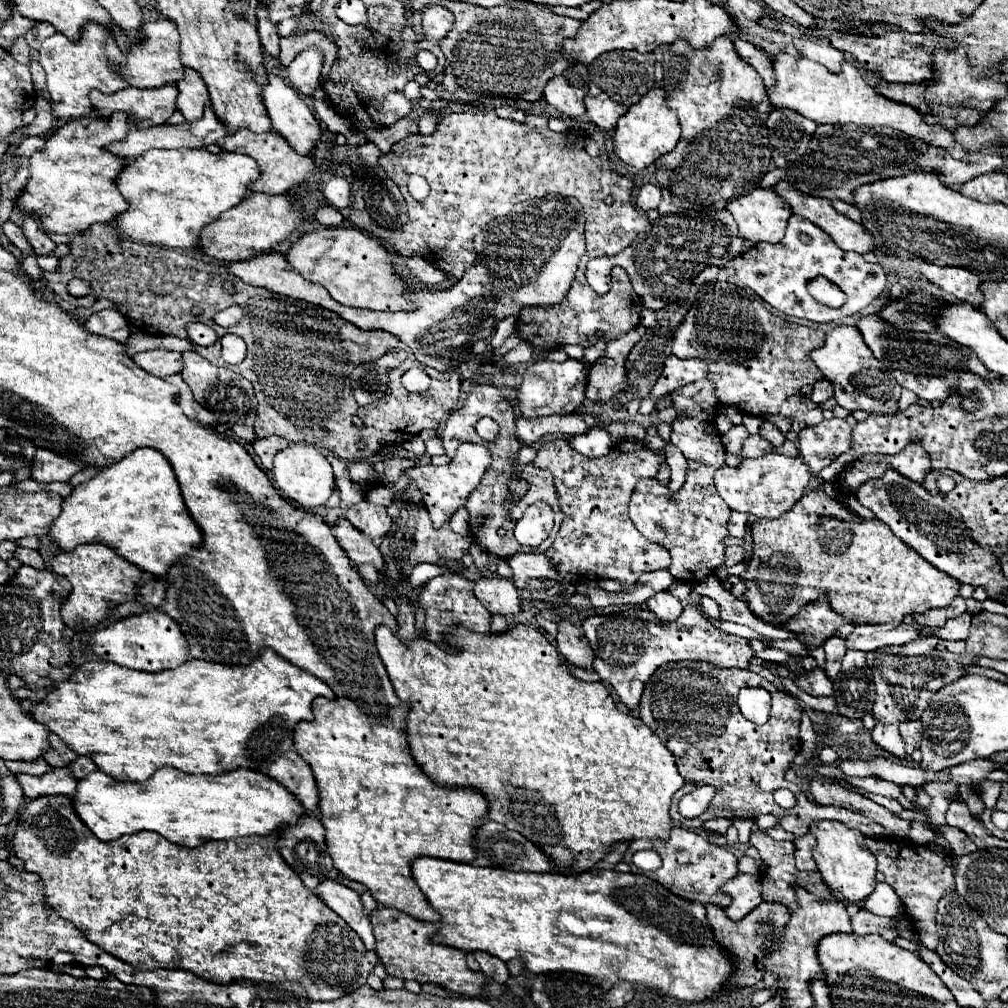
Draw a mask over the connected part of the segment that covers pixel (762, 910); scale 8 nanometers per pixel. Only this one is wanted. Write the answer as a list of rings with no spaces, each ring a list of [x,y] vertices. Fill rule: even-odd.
[[[761,902],[755,910],[751,910],[743,920],[733,922],[721,906],[717,904],[707,904],[707,918],[711,922],[711,928],[715,930],[715,938],[731,950],[739,958],[739,970],[735,970],[735,978],[731,978],[729,988],[745,988],[745,986],[755,986],[759,980],[763,980],[763,958],[771,954],[771,950],[779,948],[779,942],[783,942],[785,926],[789,922],[789,910],[783,904],[777,902]]]

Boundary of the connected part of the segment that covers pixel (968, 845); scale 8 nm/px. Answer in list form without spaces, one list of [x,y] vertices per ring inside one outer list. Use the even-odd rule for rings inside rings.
[[[929,824],[929,830],[933,830],[937,836],[943,836],[951,844],[953,854],[969,854],[969,850],[977,850],[973,840],[959,828],[953,828],[949,824],[943,824],[943,826],[931,826]]]

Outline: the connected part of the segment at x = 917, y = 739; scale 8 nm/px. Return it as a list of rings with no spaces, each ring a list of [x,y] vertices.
[[[905,720],[905,722],[901,722],[901,728],[899,728],[899,730],[901,730],[903,742],[905,742],[907,754],[911,754],[913,750],[917,750],[919,744],[921,744],[921,732],[923,732],[921,722],[919,722],[919,720],[915,720],[915,722]]]

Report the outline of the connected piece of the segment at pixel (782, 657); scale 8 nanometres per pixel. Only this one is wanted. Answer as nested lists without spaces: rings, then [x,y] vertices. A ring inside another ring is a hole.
[[[763,648],[759,654],[759,658],[763,660],[771,660],[771,662],[777,662],[777,664],[785,664],[789,660],[789,654],[783,652],[783,650],[777,650],[777,648]]]

